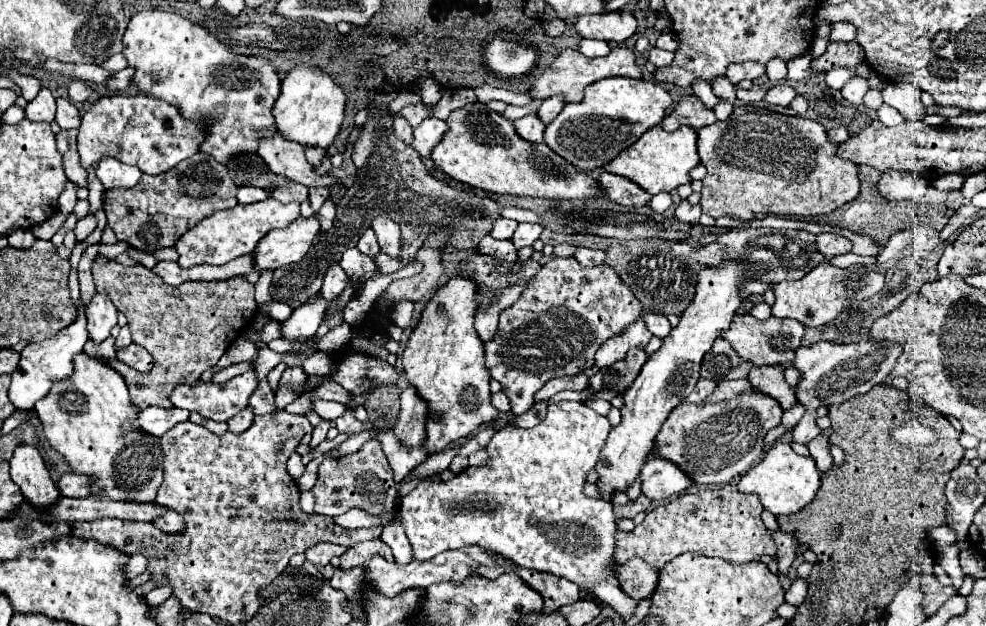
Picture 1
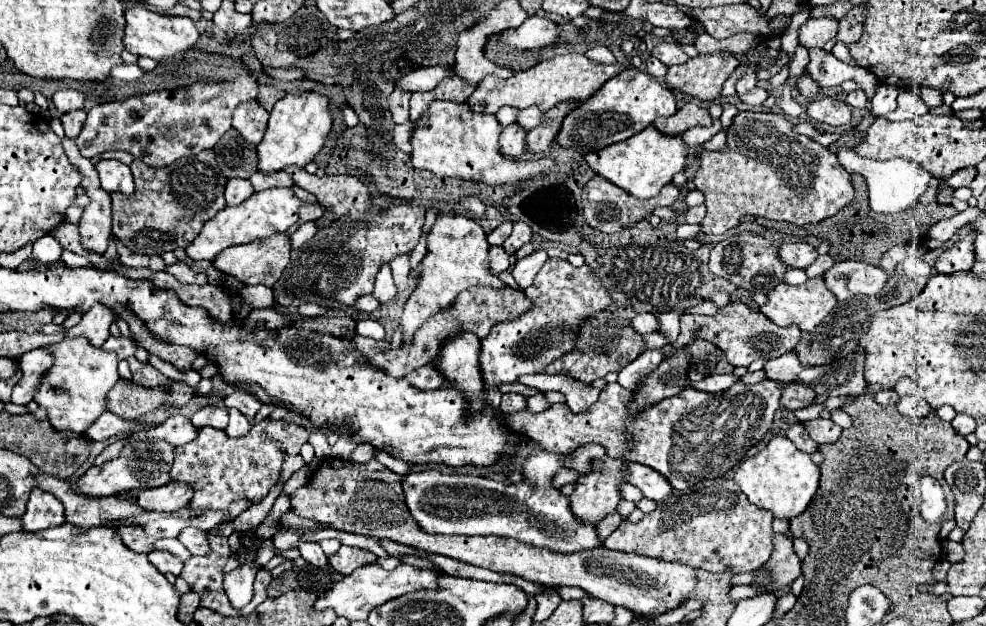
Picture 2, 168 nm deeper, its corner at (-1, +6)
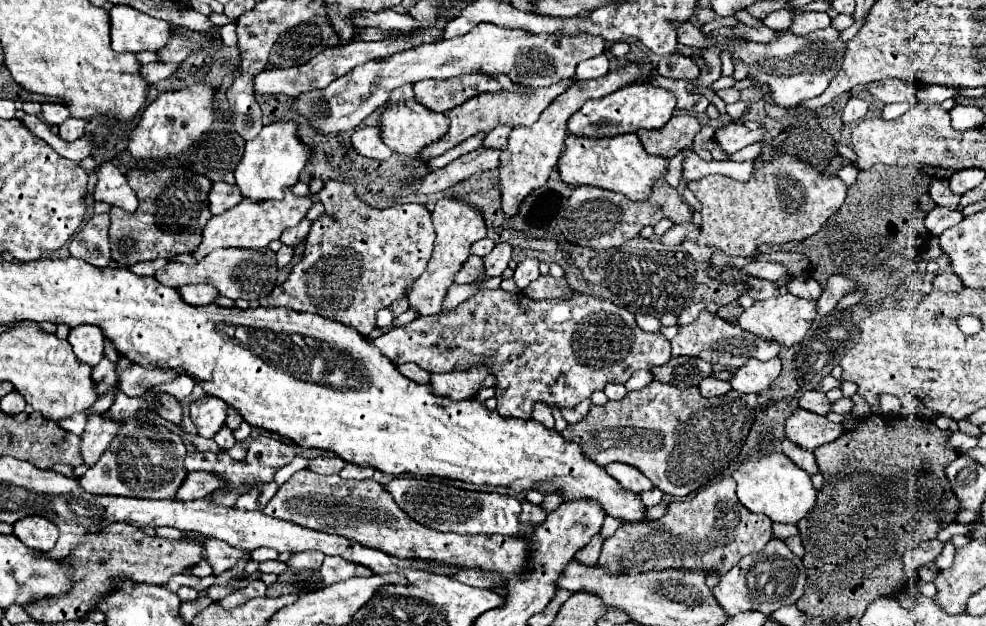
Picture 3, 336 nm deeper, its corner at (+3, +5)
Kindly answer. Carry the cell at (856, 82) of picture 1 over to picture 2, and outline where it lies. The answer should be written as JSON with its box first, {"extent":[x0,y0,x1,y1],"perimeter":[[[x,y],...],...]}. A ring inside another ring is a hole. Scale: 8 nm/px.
{"extent":[846,89,868,109],"perimeter":[[[856,89],[856,91],[850,91],[850,93],[848,93],[846,103],[848,103],[850,107],[858,107],[858,109],[862,109],[862,107],[866,107],[868,97],[866,97],[866,93],[864,93],[862,89]]]}

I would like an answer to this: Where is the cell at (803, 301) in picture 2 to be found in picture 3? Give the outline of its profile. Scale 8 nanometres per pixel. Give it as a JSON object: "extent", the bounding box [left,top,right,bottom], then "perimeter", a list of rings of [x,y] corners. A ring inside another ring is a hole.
{"extent":[736,294,816,348],"perimeter":[[[780,294],[780,296],[764,300],[764,302],[754,302],[752,308],[742,312],[742,316],[738,318],[736,324],[742,330],[752,332],[754,336],[758,336],[764,342],[778,342],[782,348],[790,348],[806,336],[814,318],[816,318],[816,302],[800,300],[792,294]]]}

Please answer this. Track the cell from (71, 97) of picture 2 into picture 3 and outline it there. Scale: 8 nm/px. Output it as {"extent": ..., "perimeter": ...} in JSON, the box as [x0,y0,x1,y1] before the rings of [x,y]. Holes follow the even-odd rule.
{"extent":[42,102,70,126],"perimeter":[[[46,102],[46,104],[42,104],[42,118],[44,118],[50,126],[60,126],[62,122],[66,122],[66,120],[70,118],[70,112],[68,112],[68,108],[64,108],[62,104]]]}

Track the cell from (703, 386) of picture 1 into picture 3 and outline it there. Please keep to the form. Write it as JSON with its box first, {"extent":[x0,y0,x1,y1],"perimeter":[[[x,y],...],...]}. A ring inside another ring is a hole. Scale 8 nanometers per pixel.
{"extent":[700,376,732,398],"perimeter":[[[708,376],[706,380],[702,380],[702,384],[700,384],[700,392],[702,392],[702,396],[706,396],[706,398],[710,398],[710,396],[722,396],[722,394],[726,394],[728,390],[732,390],[730,382],[722,382],[722,380],[716,380],[716,378],[712,378],[712,376]]]}

